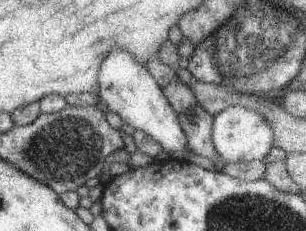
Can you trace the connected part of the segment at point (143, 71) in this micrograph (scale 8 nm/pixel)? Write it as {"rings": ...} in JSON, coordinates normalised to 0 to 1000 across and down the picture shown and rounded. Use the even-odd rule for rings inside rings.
{"rings":[[[386,199],[359,208],[359,225],[327,277],[320,381],[324,416],[359,481],[392,502],[405,532],[431,554],[477,571],[529,632],[533,684],[621,697],[614,606],[595,567],[578,489],[542,429],[529,381],[516,372],[510,338],[490,325],[490,303],[471,277],[444,268],[444,242],[431,242],[425,216],[399,216]]]}

